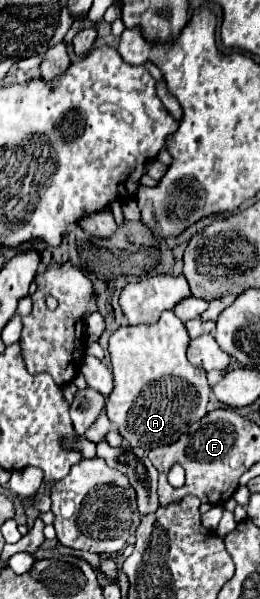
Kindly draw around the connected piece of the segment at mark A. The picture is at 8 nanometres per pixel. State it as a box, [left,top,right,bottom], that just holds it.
[106,310,210,450]

